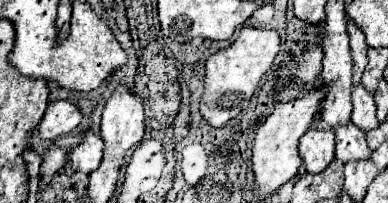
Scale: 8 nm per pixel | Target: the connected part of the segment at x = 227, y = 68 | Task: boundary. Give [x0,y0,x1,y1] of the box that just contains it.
[200,26,280,128]

